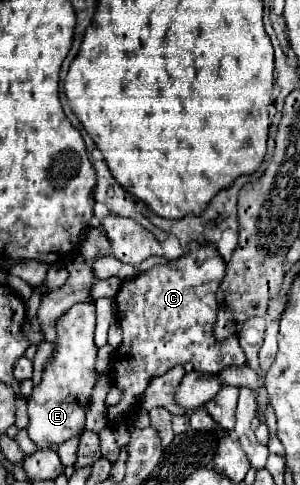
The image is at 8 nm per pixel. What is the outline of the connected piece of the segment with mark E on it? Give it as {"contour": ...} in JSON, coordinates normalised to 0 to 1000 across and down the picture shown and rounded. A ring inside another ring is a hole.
{"contour":[[[263,623],[190,660],[190,705],[177,734],[143,763],[137,788],[110,800],[110,812],[90,825],[97,849],[90,891],[97,903],[117,911],[117,920],[137,928],[197,920],[283,887],[283,854],[297,845],[310,800],[330,779],[330,767],[317,763],[330,718],[310,701],[310,685],[317,685],[310,623]]]}

